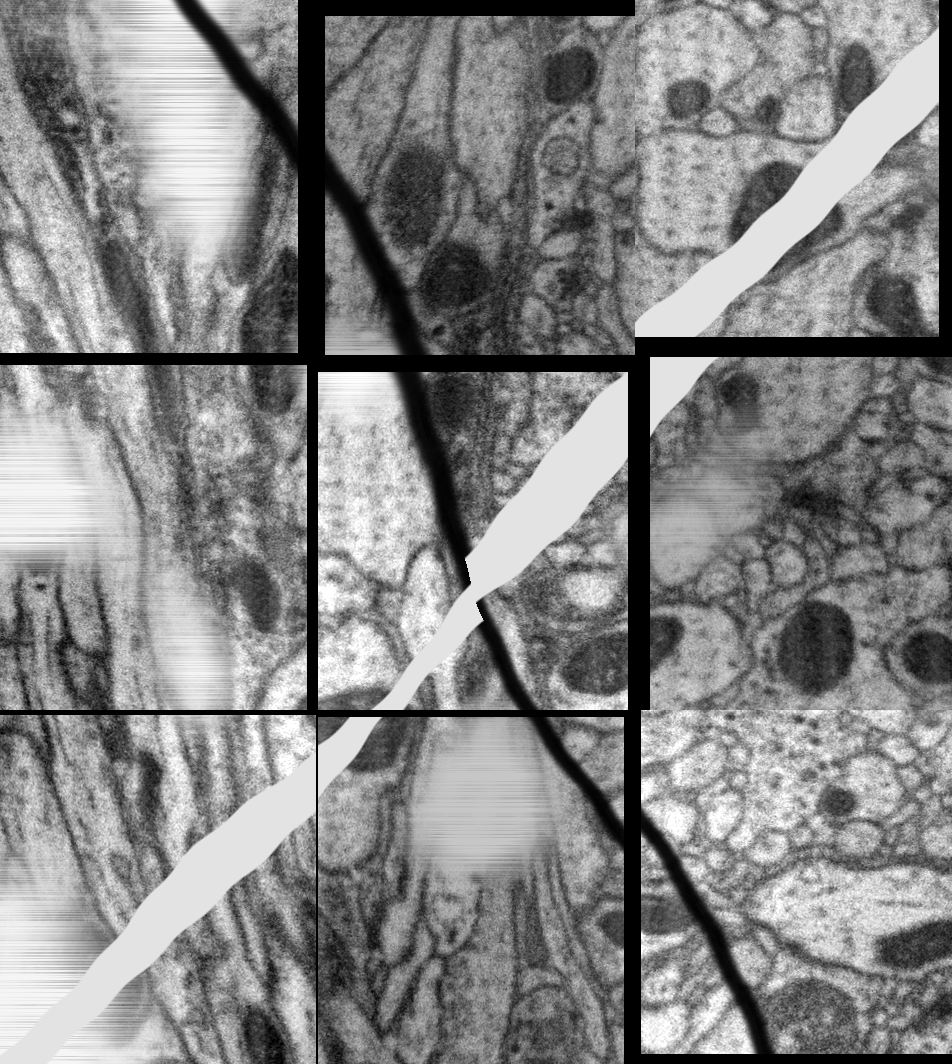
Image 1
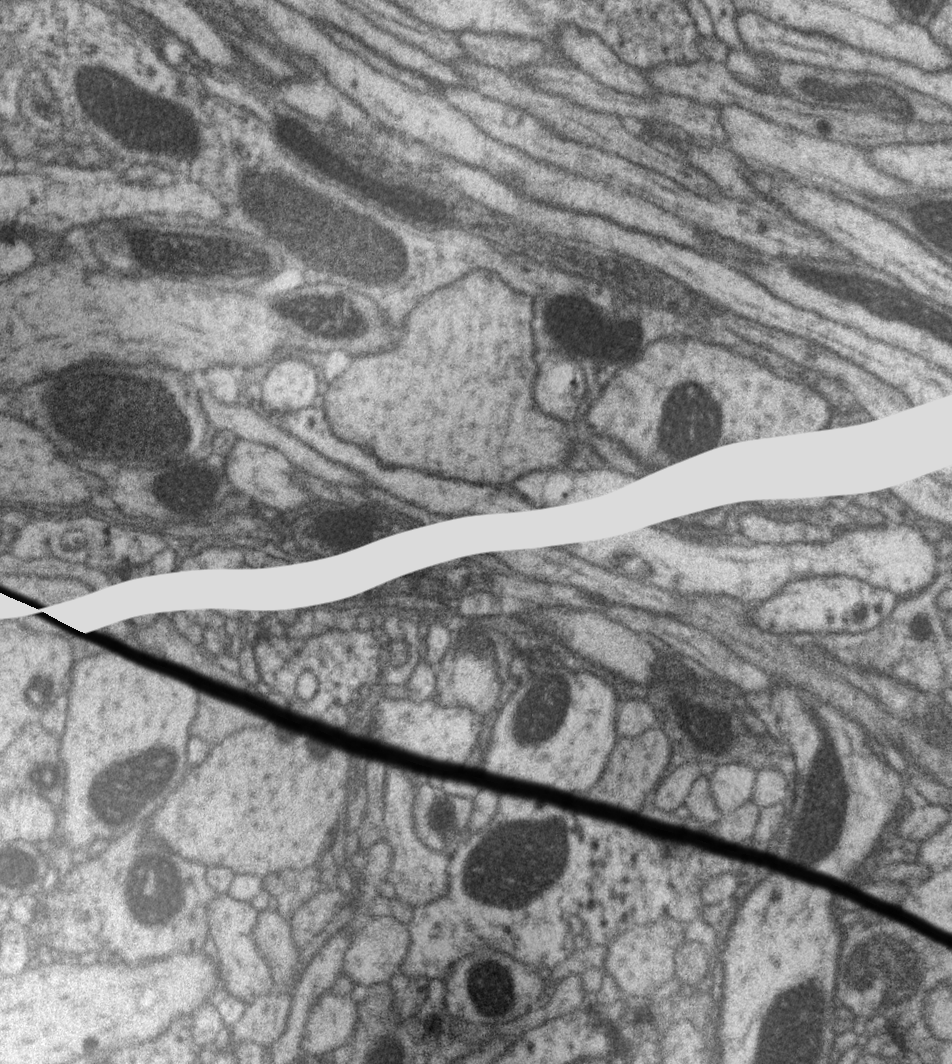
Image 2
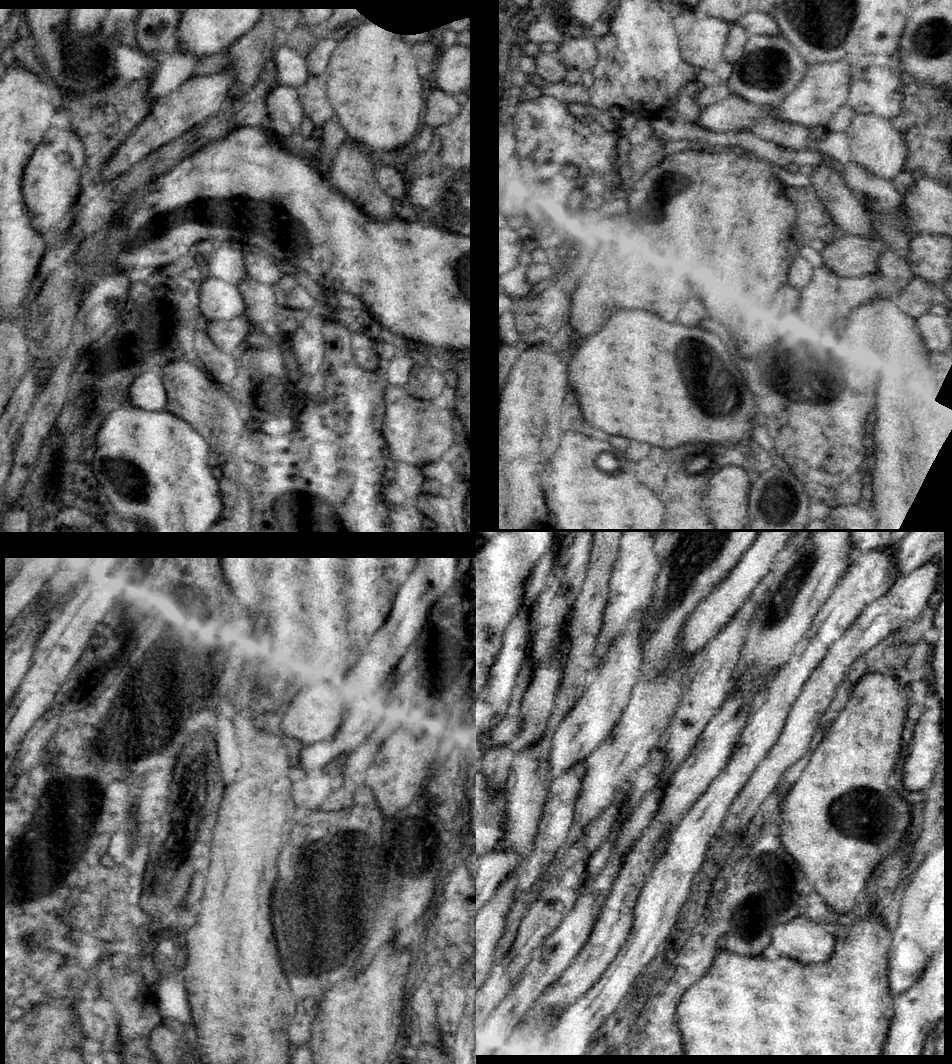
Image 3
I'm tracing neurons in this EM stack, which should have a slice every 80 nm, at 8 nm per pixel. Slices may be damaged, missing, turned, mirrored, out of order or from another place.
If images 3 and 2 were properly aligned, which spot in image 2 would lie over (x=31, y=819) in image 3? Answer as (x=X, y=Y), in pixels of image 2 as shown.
(x=159, y=94)

